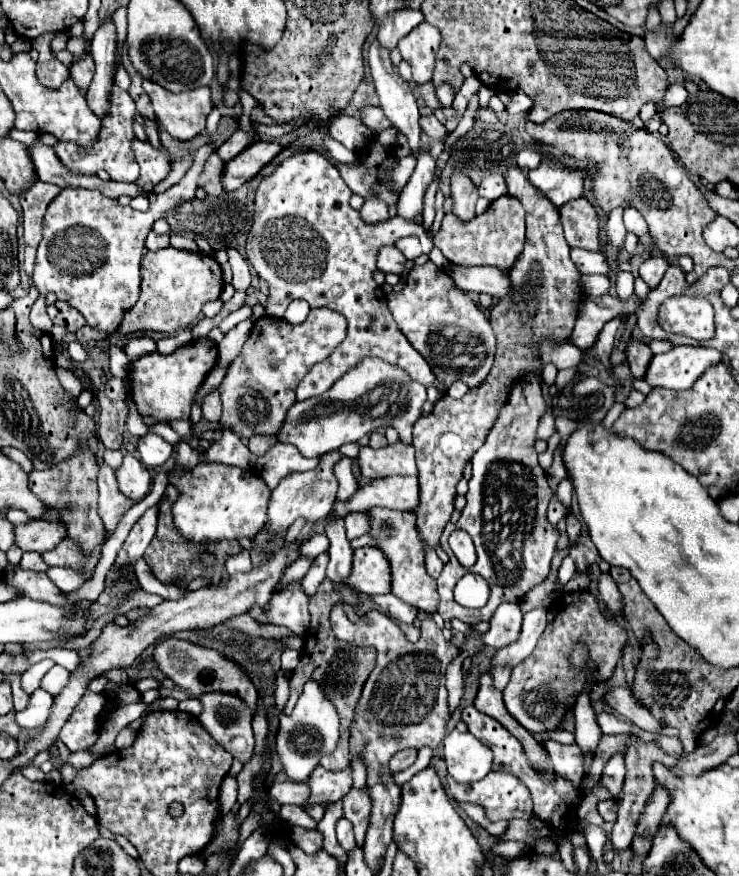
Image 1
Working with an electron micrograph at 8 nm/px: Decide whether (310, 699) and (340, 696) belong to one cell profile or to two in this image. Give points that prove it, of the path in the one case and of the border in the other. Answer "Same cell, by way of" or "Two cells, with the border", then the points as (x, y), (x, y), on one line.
Two cells, with the border (282, 715), (290, 716), (293, 713), (305, 684), (318, 682), (323, 694), (334, 704), (340, 718), (340, 738), (337, 747), (331, 752)

